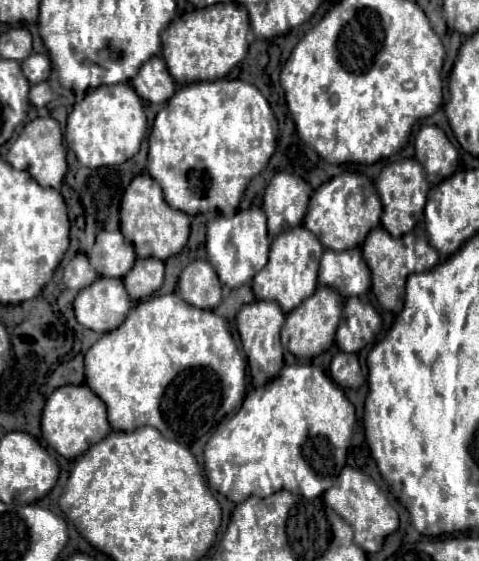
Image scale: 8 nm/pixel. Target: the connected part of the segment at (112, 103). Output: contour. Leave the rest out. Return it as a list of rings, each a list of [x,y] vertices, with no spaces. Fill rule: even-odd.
[[[114,84],[90,90],[82,102],[74,105],[73,111],[68,114],[64,136],[68,149],[74,152],[82,166],[100,168],[100,166],[116,166],[130,160],[140,150],[140,142],[146,134],[146,128],[148,126],[146,126],[144,106],[134,88],[130,84]]]

